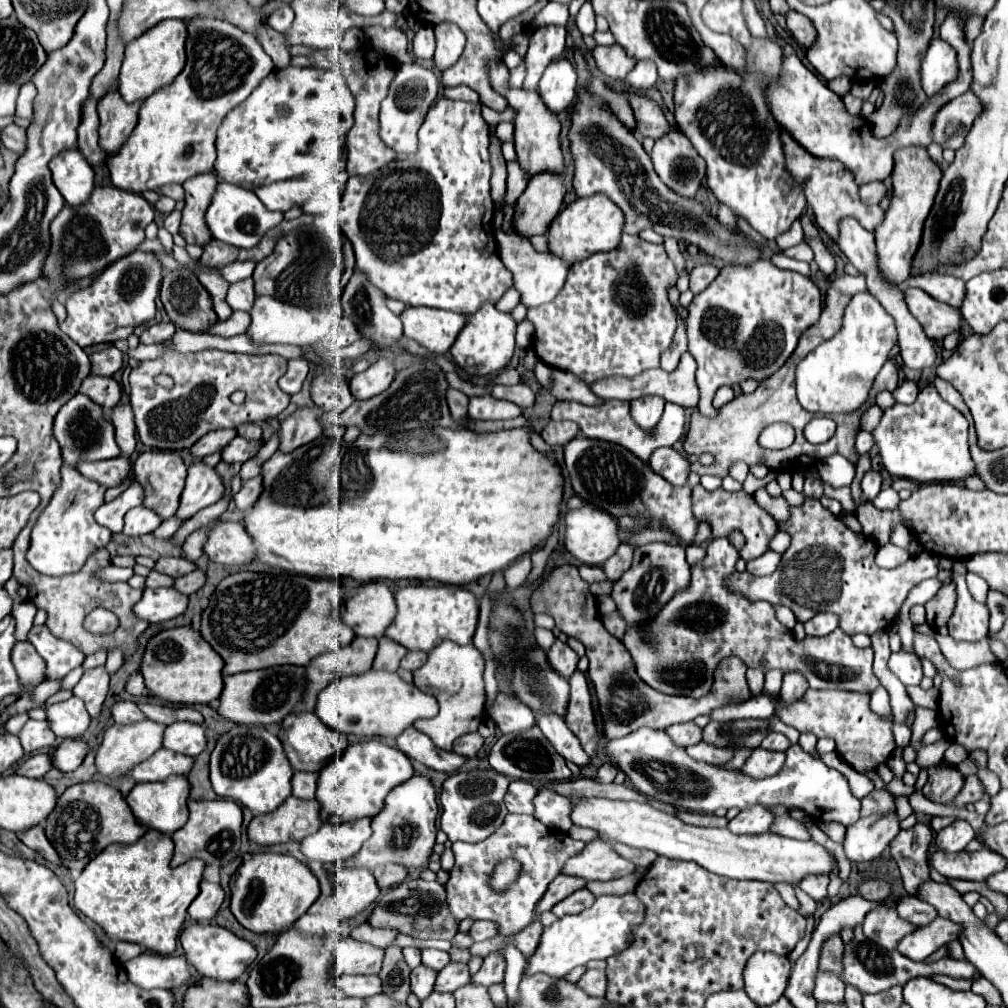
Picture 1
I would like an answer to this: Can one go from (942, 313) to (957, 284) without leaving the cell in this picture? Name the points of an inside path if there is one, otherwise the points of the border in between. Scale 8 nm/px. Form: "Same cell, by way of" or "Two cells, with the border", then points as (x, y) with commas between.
Two cells, with the border (905, 286), (924, 290), (924, 292), (930, 294), (932, 298), (935, 298), (940, 302), (944, 302), (944, 304), (949, 304), (954, 308), (960, 309)

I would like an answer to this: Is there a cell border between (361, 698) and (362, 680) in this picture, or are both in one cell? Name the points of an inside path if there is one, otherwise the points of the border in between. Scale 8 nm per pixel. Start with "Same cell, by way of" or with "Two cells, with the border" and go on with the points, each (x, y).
Same cell, by way of (363, 689)

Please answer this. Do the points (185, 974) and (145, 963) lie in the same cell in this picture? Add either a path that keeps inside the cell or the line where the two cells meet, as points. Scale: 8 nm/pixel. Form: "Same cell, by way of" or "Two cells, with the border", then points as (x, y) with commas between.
Same cell, by way of (175, 971)

